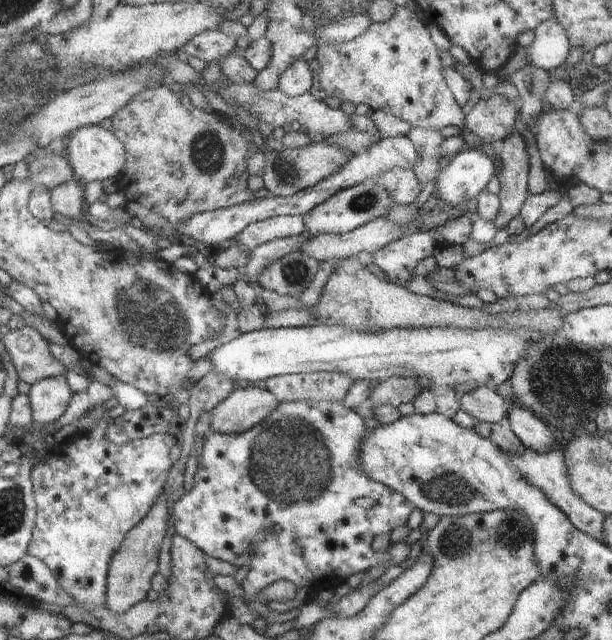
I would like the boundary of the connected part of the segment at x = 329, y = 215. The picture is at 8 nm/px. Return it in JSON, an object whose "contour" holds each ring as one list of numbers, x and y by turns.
{"contour":[[379,179,367,180,354,187,346,188,327,202,317,205,311,212,302,215,308,232,315,235,319,233,345,234,373,222,375,218,388,216,389,210,398,202,389,194,389,190,383,184,384,182]]}

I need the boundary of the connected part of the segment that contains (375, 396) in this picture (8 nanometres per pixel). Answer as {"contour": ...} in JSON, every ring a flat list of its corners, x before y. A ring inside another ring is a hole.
{"contour":[[391,377,374,387,370,403,373,406,389,404,394,407,401,406,401,402,415,404,419,394,423,392,421,383,419,379]]}

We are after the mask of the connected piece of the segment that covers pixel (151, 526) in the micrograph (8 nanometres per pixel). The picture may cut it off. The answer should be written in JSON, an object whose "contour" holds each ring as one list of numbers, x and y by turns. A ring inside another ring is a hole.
{"contour":[[161,494,150,513,129,533,121,550,111,560,109,568,108,604,109,610,125,614,132,606,147,600,151,592,153,576,159,572,159,552,169,530,169,496]]}

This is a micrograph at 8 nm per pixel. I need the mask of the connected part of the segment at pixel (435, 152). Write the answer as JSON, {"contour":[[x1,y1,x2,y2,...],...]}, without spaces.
{"contour":[[414,128,408,134,409,138,415,143,419,150,419,162,413,168,422,184,426,184,432,179,437,179,442,170,439,167,441,156,441,144,445,142,439,131,424,128]]}

